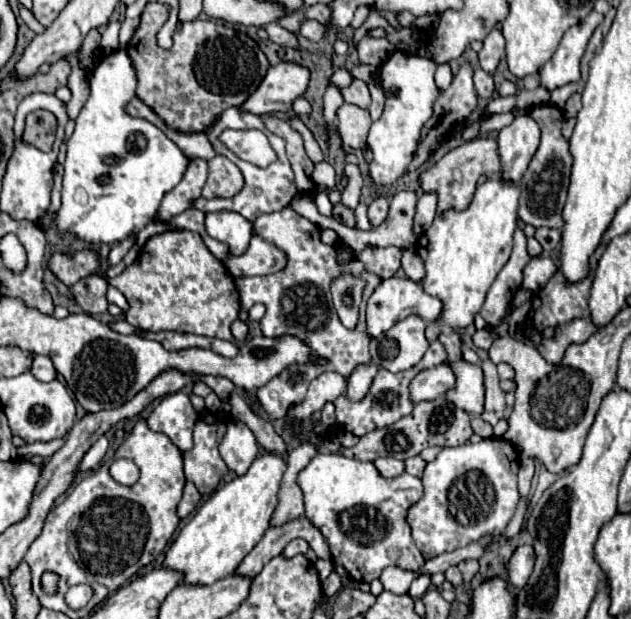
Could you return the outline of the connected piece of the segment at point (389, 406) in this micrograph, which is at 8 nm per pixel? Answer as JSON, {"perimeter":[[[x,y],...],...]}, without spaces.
{"perimeter":[[[435,340],[435,342],[431,342],[427,354],[423,356],[423,360],[417,366],[413,366],[405,372],[397,372],[397,374],[381,368],[377,372],[377,376],[373,378],[373,388],[369,388],[369,396],[365,396],[365,400],[359,400],[359,402],[345,400],[345,394],[343,394],[333,402],[337,424],[355,436],[365,436],[377,428],[395,424],[397,420],[401,420],[403,416],[407,416],[413,410],[413,402],[409,400],[409,380],[413,380],[413,376],[417,376],[417,372],[423,372],[423,370],[439,366],[439,364],[445,364],[445,348],[441,348],[441,342]]]}

